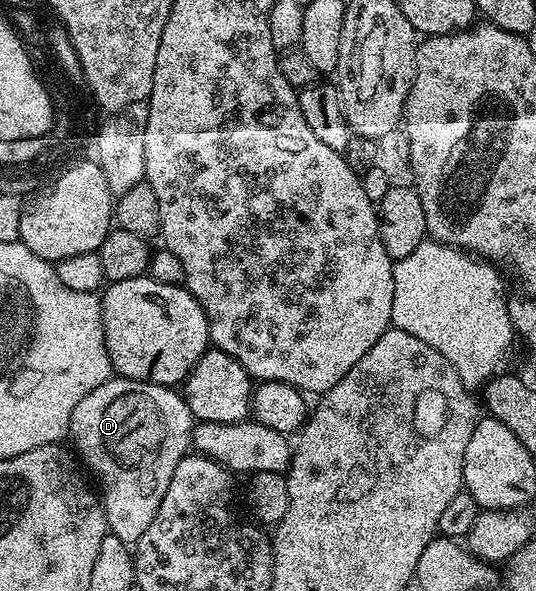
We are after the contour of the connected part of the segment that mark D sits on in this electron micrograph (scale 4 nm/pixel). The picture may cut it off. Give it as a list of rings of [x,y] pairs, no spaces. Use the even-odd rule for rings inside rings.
[[[121,376],[113,377],[99,388],[94,388],[76,404],[69,422],[68,436],[74,442],[73,449],[79,461],[84,462],[83,467],[87,471],[92,470],[100,484],[100,501],[105,510],[109,533],[124,540],[129,546],[138,542],[168,490],[176,465],[191,453],[195,425],[195,416],[177,389],[132,381]]]

